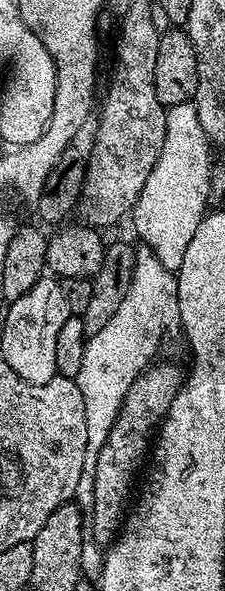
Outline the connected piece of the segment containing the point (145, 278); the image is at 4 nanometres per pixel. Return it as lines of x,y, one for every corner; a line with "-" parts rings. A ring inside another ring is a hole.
147,248
138,249
133,260
133,279
127,288
127,296
123,296
123,304
119,304
119,312
115,312
115,316
107,320
104,328
99,328
99,332
88,335
83,352
83,364
79,364
79,372
75,379
79,392
83,392
83,408
87,408
87,452
83,460
83,468
86,472
96,468
99,452
107,440
109,429
119,416
119,408
131,384
154,361
152,358
156,356
157,349
161,346
161,337
165,334
165,313
168,310
170,313
176,297
176,273
159,264
159,260

